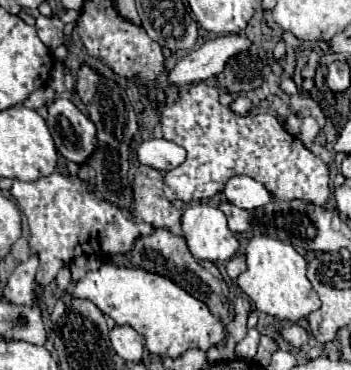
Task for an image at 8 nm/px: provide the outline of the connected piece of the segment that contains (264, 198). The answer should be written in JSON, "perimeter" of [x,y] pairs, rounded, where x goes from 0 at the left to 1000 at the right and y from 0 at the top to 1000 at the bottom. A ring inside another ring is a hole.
{"perimeter":[[[670,476],[641,497],[635,524],[647,541],[681,562],[726,568],[772,546],[772,519],[709,476]]]}

